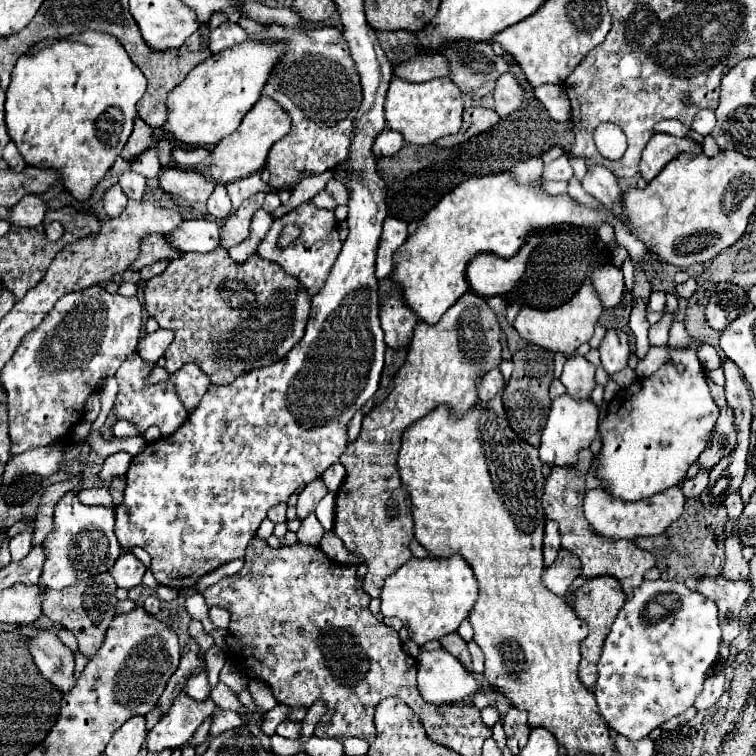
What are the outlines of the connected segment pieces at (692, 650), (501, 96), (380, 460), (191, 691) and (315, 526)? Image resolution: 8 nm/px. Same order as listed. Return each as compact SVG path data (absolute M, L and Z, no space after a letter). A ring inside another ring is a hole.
M662 578L644 580L618 612L604 642L604 650L598 660L598 684L594 690L598 712L612 730L630 740L648 736L650 730L686 712L694 704L708 668L718 660L719 648L719 612L712 600L704 598L696 590L688 590L682 582Z
M506 72L496 80L496 88L492 92L492 98L494 98L494 110L504 118L510 112L520 108L520 104L522 104L522 88L514 80L514 76L510 72Z
M466 292L456 304L446 310L446 314L440 318L438 324L428 324L420 320L414 328L414 336L408 346L408 356L406 364L398 370L394 378L394 390L388 394L388 398L376 406L372 412L368 412L362 420L362 430L358 440L348 442L344 454L340 456L340 462L346 468L346 480L336 492L336 524L334 532L338 538L342 538L344 546L356 554L360 554L366 560L368 574L364 582L384 582L390 574L394 574L402 564L406 564L412 554L408 550L410 540L414 538L412 530L412 512L410 512L410 500L408 494L404 492L400 478L398 478L398 466L396 466L396 456L400 450L400 434L416 420L426 416L430 410L434 410L440 404L452 406L452 412L456 416L462 416L470 406L478 402L478 390L476 390L476 380L496 368L500 364L500 324L490 306L482 296L476 292Z
M200 672L198 676L192 676L186 682L186 688L184 690L194 700L206 700L208 694L210 694L210 686L208 686L208 680L206 680L206 672Z
M310 512L310 514L302 520L302 526L300 526L300 530L298 530L298 540L300 540L302 544L312 544L312 546L316 546L316 544L320 542L322 534L324 534L324 528L320 526L316 514Z

